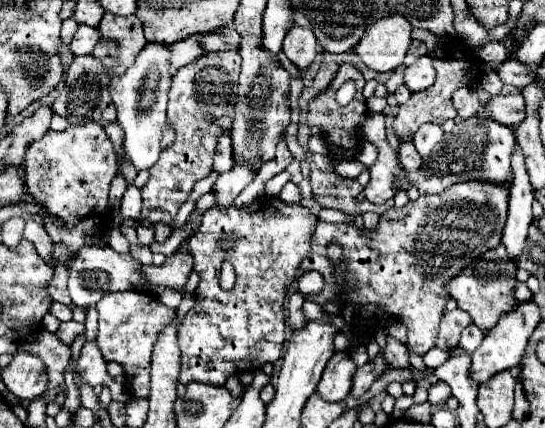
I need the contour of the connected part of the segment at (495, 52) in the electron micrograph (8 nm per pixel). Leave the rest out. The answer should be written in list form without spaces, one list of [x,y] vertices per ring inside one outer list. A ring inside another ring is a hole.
[[[494,41],[494,43],[488,43],[486,47],[480,49],[480,59],[484,63],[488,63],[492,69],[496,69],[498,65],[502,65],[508,59],[508,51],[504,49],[504,45]]]

